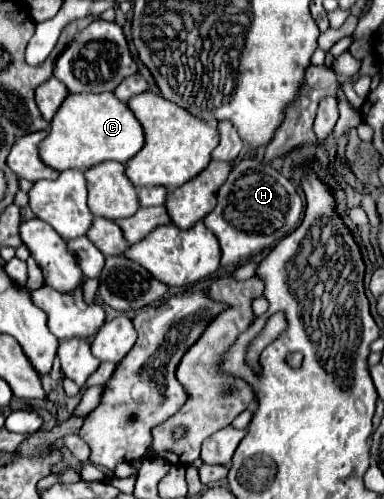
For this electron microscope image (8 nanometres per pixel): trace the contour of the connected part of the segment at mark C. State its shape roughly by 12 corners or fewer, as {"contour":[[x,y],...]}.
{"contour":[[112,92],[68,94],[38,144],[62,172],[130,160],[144,132]]}

